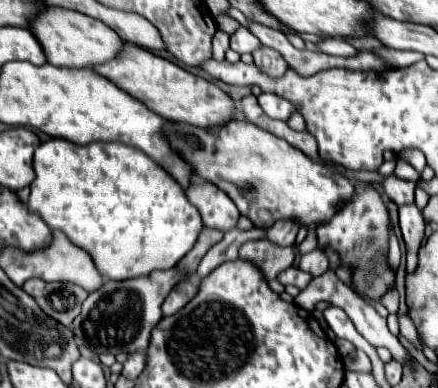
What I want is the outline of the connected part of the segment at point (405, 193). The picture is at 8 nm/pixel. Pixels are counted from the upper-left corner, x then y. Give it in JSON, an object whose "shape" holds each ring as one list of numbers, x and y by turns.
{"shape":[[388,176,384,180,384,190,388,194,390,200,394,200,398,206,402,204,412,204,414,202,414,182,408,180,400,180,398,176]]}

